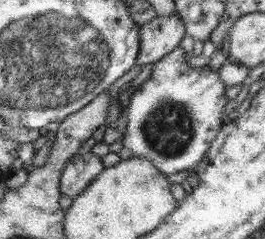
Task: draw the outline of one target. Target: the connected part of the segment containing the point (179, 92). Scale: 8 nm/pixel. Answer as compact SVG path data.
M180 46L176 47L160 61L156 61L150 76L134 87L128 105L122 109L120 117L125 114L127 121L127 131L121 139L123 147L131 149L136 158L149 159L166 176L189 168L195 169L227 120L223 113L228 101L227 88L220 81L216 69L188 66L184 50Z

